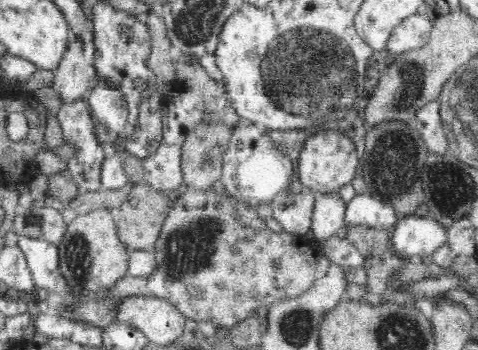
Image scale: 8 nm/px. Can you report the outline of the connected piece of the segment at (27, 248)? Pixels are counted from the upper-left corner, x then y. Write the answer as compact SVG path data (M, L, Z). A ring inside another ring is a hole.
M29 236L17 237L18 249L24 254L24 259L32 274L33 283L53 290L61 290L59 282L58 247L45 239L35 239Z

